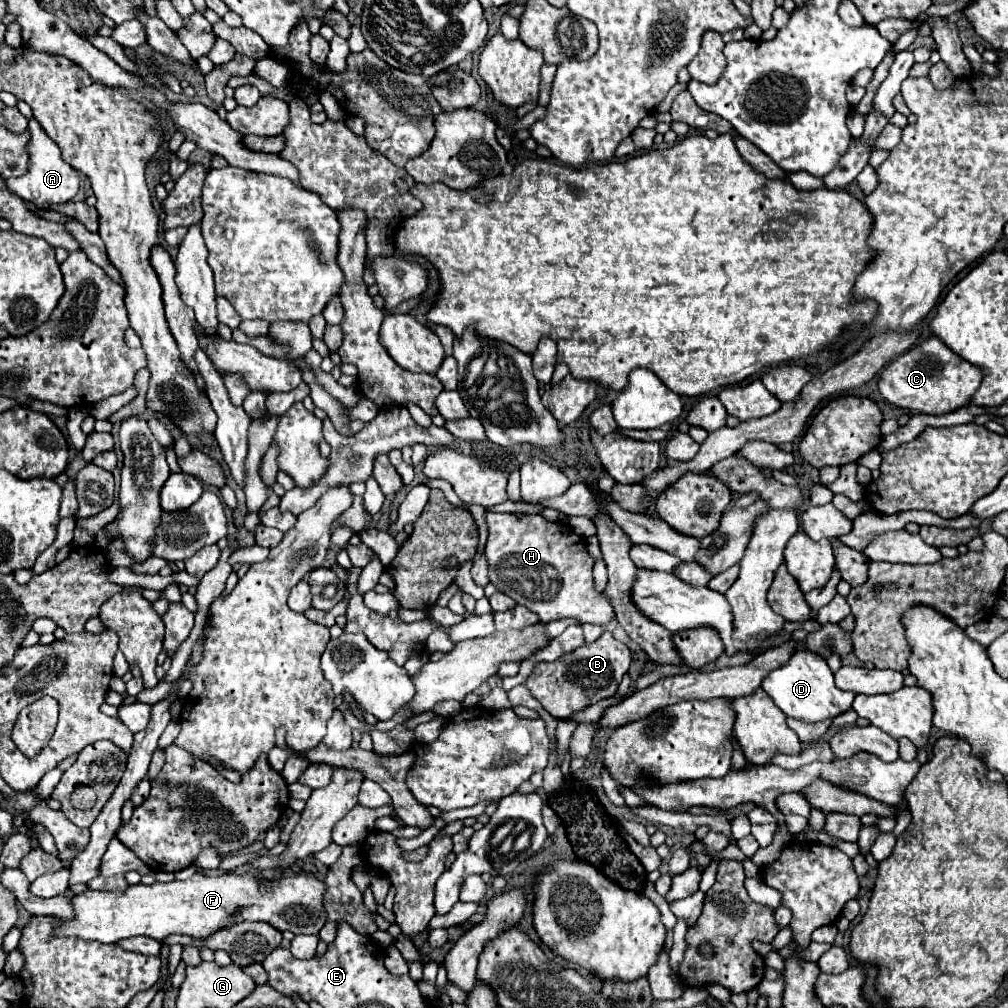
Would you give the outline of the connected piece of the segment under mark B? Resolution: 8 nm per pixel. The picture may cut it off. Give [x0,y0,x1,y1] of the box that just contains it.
[525,632,631,720]

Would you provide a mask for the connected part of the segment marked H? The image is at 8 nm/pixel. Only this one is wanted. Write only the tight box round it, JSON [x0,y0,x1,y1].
[485,514,615,624]

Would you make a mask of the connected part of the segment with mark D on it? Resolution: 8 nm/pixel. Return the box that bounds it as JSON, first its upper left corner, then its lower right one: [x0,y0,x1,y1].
[763,644,855,722]

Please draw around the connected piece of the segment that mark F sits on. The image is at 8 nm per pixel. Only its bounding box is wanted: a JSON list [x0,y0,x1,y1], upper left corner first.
[55,874,327,944]

